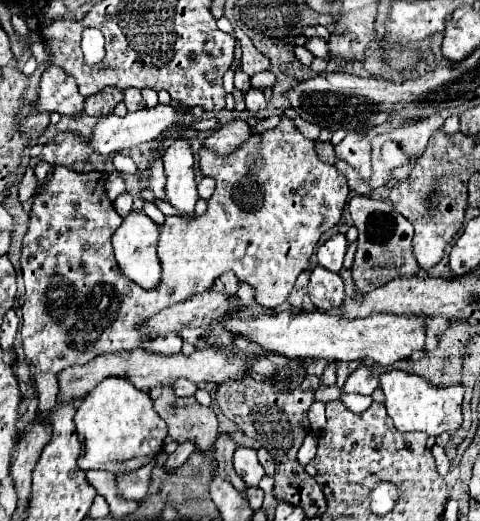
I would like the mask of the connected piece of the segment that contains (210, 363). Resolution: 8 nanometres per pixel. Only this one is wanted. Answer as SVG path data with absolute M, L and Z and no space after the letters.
M212 346L200 348L190 356L184 356L182 352L172 354L172 356L150 354L150 350L144 350L144 348L130 350L130 352L122 350L122 352L114 352L114 354L102 354L82 366L72 366L68 370L62 370L62 374L58 376L58 384L60 384L58 402L82 398L92 390L92 386L96 386L98 382L102 382L104 378L110 378L110 376L124 378L124 380L132 382L138 390L148 392L152 386L170 386L176 378L188 378L194 384L198 384L198 382L222 384L226 380L242 380L246 376L246 370L250 368L250 364L252 364L250 356L240 356L238 352L226 352L226 350L218 350Z

